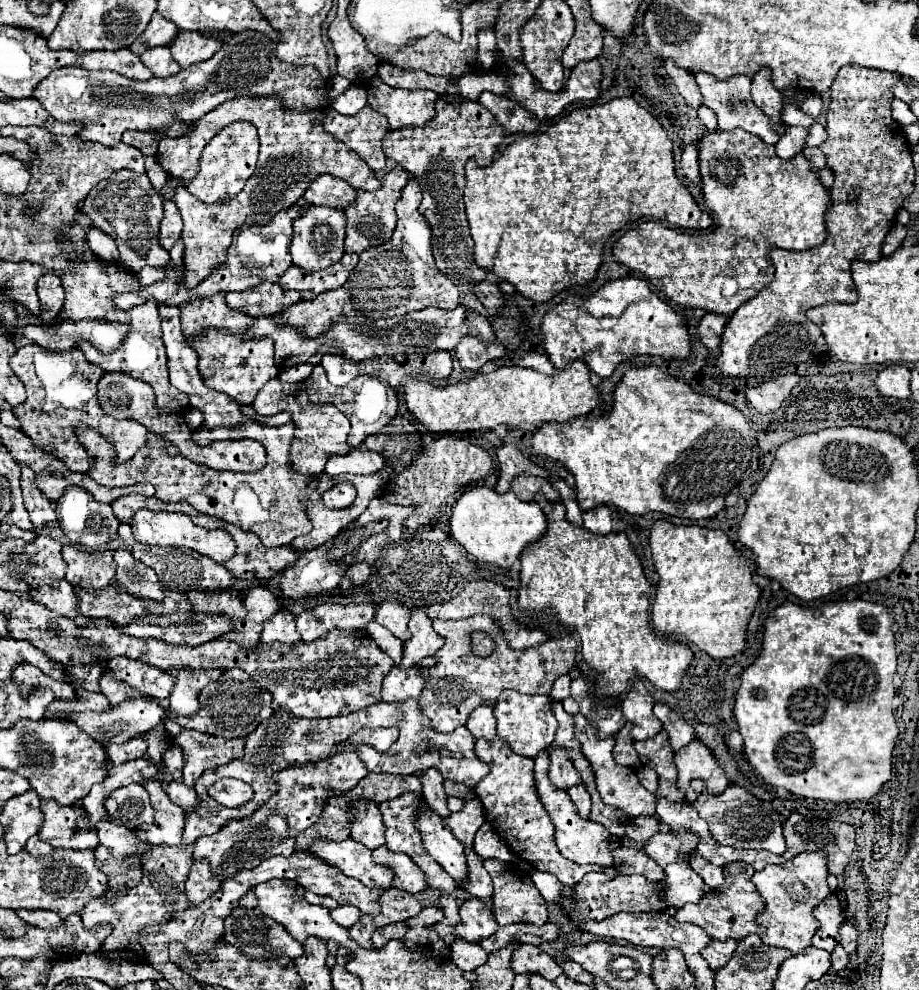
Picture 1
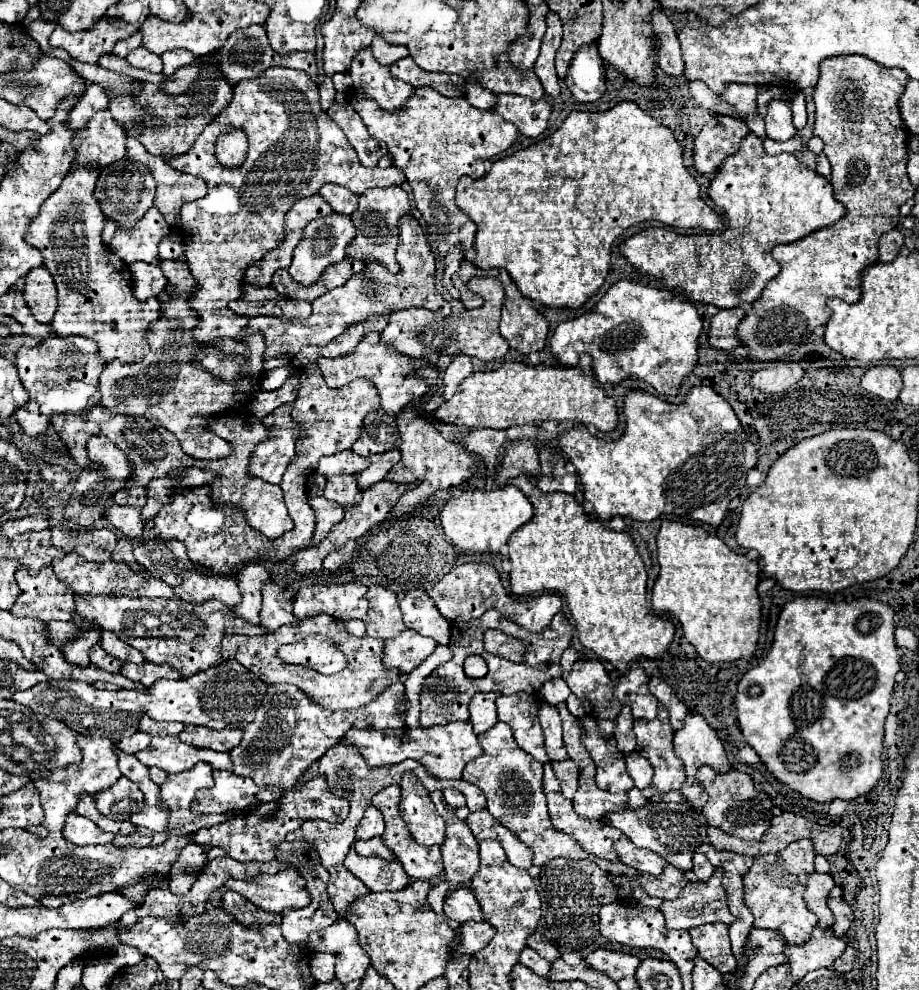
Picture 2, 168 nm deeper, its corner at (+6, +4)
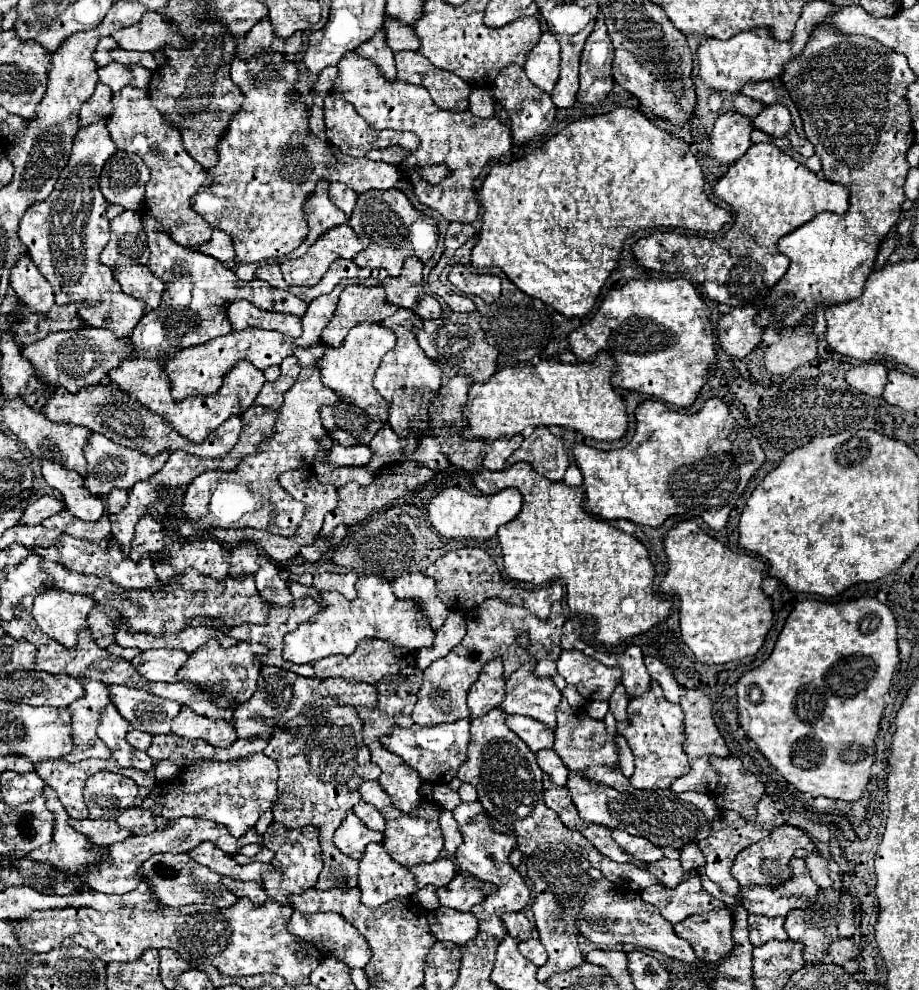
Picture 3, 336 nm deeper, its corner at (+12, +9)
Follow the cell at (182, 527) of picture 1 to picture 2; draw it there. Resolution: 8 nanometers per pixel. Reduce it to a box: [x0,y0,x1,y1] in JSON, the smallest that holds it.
[106,506,144,540]

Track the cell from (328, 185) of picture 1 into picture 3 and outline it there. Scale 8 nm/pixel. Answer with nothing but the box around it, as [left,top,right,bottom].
[328,183,358,215]

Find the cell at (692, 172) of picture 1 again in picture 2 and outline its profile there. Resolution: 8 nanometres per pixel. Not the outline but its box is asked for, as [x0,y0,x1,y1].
[694,116,748,174]

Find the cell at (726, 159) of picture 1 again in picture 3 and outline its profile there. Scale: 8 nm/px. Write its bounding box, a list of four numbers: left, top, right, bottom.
[632,143,850,307]

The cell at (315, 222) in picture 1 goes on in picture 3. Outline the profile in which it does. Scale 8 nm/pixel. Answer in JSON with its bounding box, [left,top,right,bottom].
[280,225,364,287]

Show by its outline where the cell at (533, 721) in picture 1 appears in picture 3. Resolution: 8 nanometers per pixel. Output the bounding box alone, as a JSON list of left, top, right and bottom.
[508,715,554,751]

